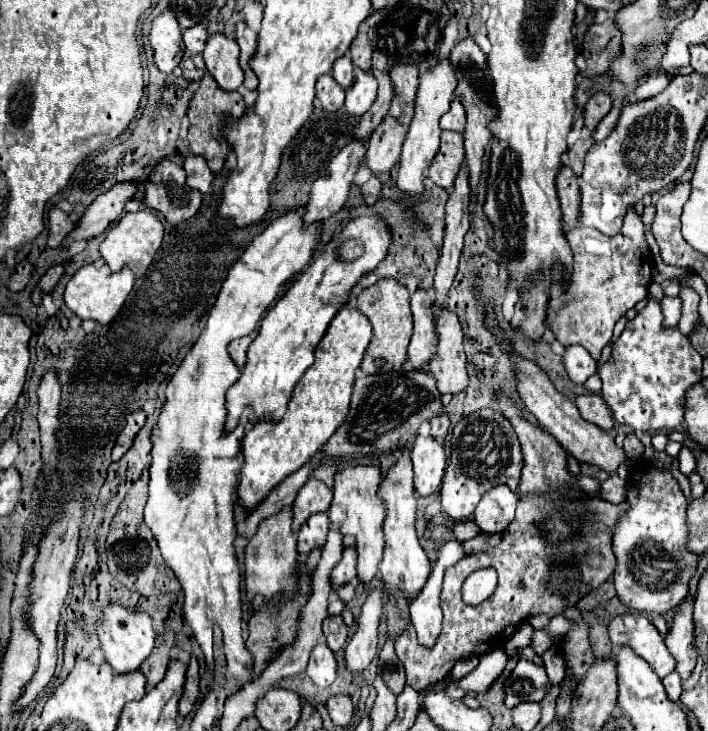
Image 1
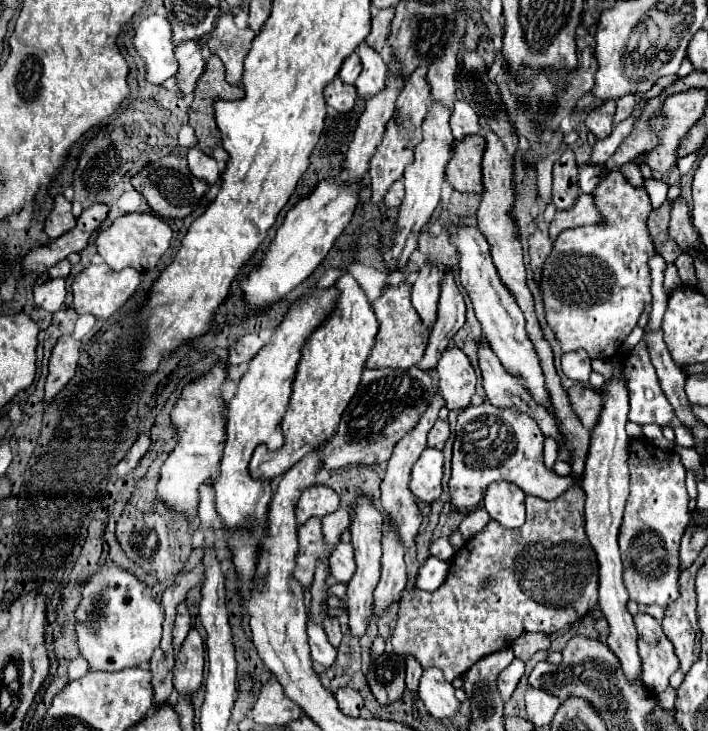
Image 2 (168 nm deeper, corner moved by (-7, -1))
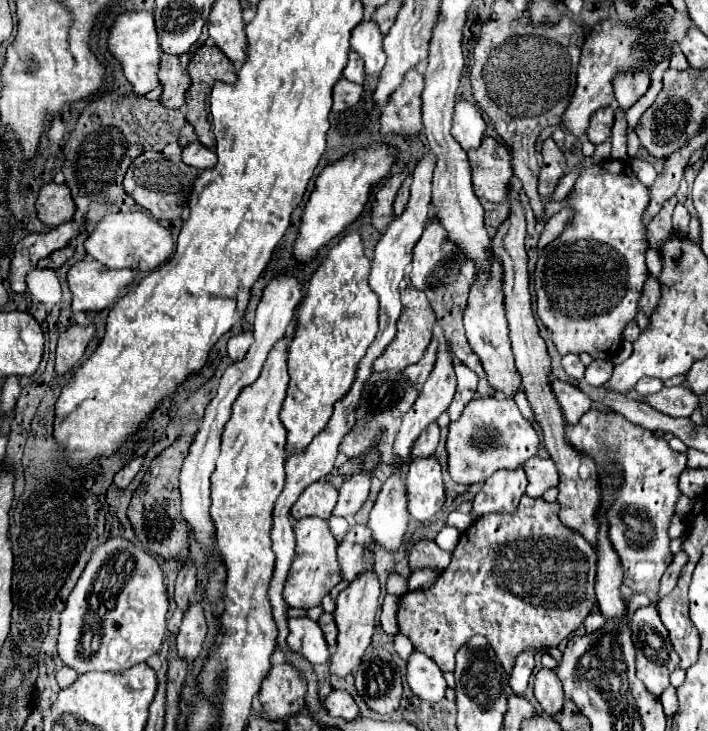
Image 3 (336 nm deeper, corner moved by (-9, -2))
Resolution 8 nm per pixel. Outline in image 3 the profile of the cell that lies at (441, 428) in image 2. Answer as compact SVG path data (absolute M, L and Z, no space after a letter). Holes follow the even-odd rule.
M429 424L425 432L421 432L421 436L417 438L413 450L411 450L411 458L419 458L419 456L433 456L435 448L439 444L439 426L437 424Z

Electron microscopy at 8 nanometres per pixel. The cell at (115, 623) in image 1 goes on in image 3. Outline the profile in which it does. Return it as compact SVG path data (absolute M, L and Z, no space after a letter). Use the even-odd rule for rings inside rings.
M111 538L99 548L93 550L91 560L87 562L77 586L67 598L65 610L61 614L61 632L59 632L59 658L77 670L79 674L97 670L97 672L123 672L139 662L145 662L149 656L157 654L161 648L161 642L165 638L167 626L167 592L163 586L163 572L159 562L145 552L143 548L123 540L123 538ZM117 574L129 574L125 586L117 592Z

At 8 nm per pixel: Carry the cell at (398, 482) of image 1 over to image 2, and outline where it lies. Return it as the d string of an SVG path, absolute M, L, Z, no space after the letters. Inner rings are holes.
M437 391L431 399L431 403L427 405L425 413L419 417L419 423L417 427L413 427L411 431L405 433L403 439L397 441L395 449L393 449L393 455L391 459L387 461L387 471L385 471L385 477L381 481L381 503L383 503L383 509L385 509L385 517L397 527L399 535L401 535L401 541L405 547L413 547L415 545L415 537L419 533L419 525L421 525L421 515L419 515L419 509L417 509L417 503L415 503L415 497L413 493L409 491L409 475L411 475L411 467L413 463L419 459L421 451L427 447L427 433L429 429L433 427L433 423L437 421L437 413L439 409L443 407L443 397L441 393Z

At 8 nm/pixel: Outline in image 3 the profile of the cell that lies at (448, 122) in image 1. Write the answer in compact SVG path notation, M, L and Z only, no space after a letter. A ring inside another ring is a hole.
M459 100L455 104L451 134L463 146L463 150L479 148L481 138L485 134L485 120L475 104L471 104L467 100Z

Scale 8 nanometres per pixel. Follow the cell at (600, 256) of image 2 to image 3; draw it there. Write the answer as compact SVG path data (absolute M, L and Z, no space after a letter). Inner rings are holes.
M603 160L581 174L569 204L575 216L537 260L537 314L551 330L561 354L585 352L593 360L611 360L619 352L625 326L639 312L639 296L649 276L645 266L649 244L643 226L649 188L635 176L629 162Z

